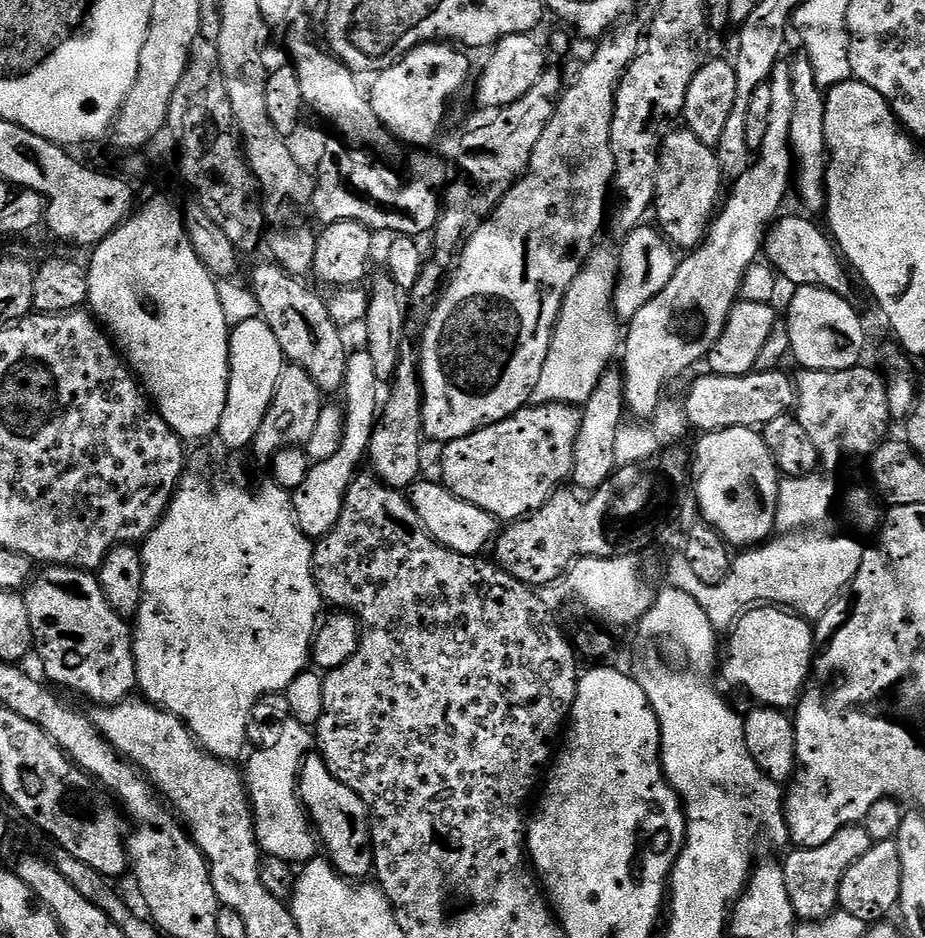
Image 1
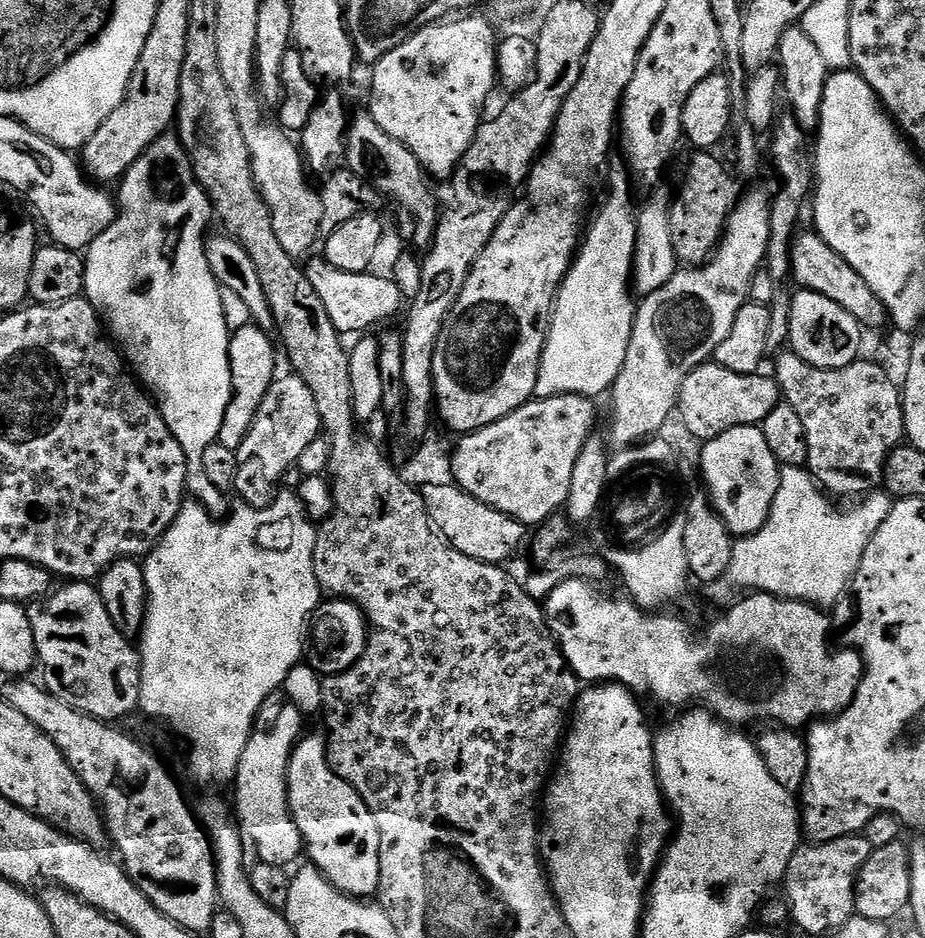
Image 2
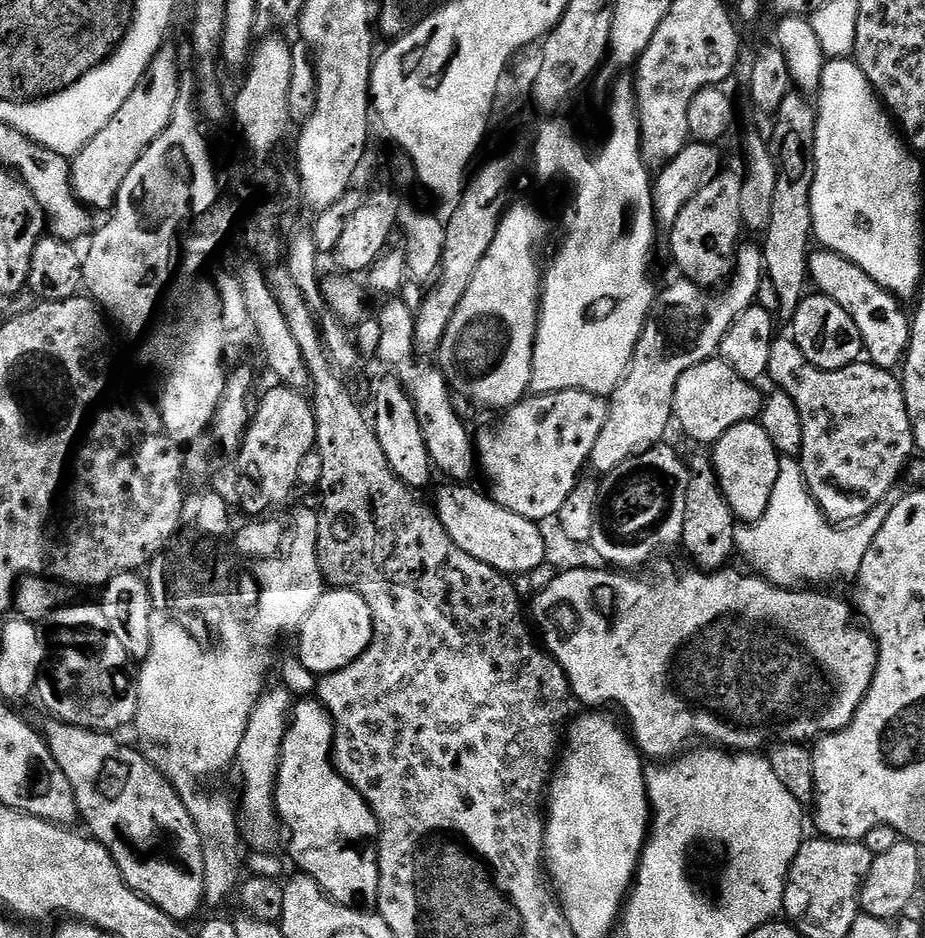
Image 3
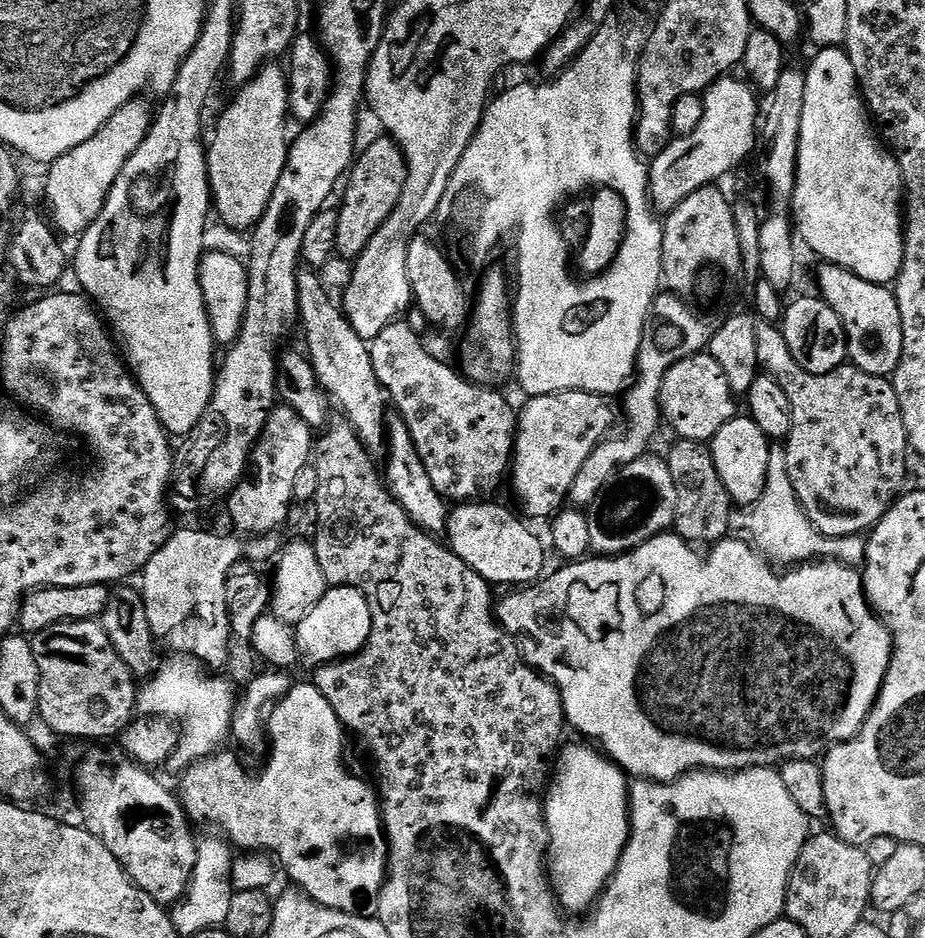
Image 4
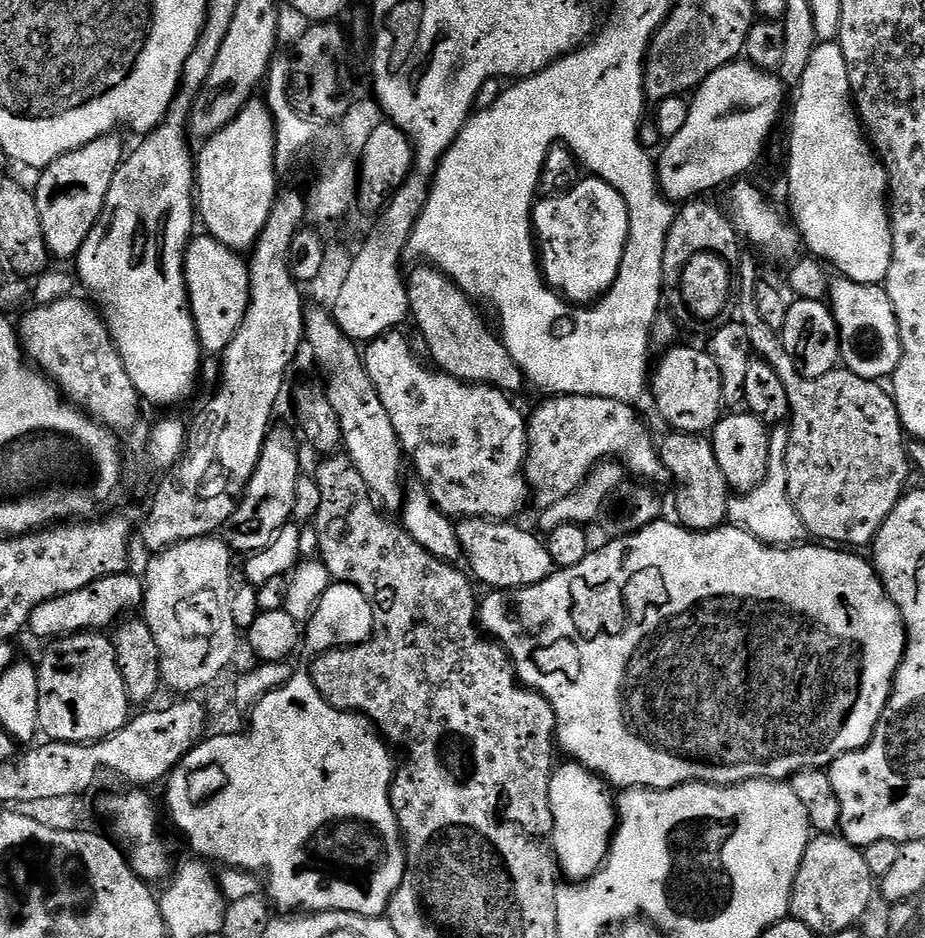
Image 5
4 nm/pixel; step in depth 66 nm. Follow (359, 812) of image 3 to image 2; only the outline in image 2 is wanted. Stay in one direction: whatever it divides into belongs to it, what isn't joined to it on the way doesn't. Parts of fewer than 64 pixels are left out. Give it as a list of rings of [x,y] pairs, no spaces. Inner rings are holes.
[[[305,735],[288,763],[288,805],[304,839],[307,859],[347,896],[372,898],[380,890],[380,835],[374,814],[362,798],[328,765],[323,735]]]

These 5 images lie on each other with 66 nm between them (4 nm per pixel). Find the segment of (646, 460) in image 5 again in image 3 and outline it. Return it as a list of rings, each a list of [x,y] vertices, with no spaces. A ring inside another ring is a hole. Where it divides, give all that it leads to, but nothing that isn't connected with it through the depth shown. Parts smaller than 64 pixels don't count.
[[[567,388],[561,392],[529,394],[501,416],[504,417],[500,425],[482,433],[474,444],[479,471],[484,471],[488,479],[487,491],[498,506],[506,506],[506,510],[514,510],[514,514],[522,514],[522,518],[551,521],[558,516],[562,504],[575,490],[582,476],[580,471],[589,463],[594,442],[598,442],[598,434],[602,434],[602,426],[606,426],[608,421],[608,400],[595,396],[593,392]]]

